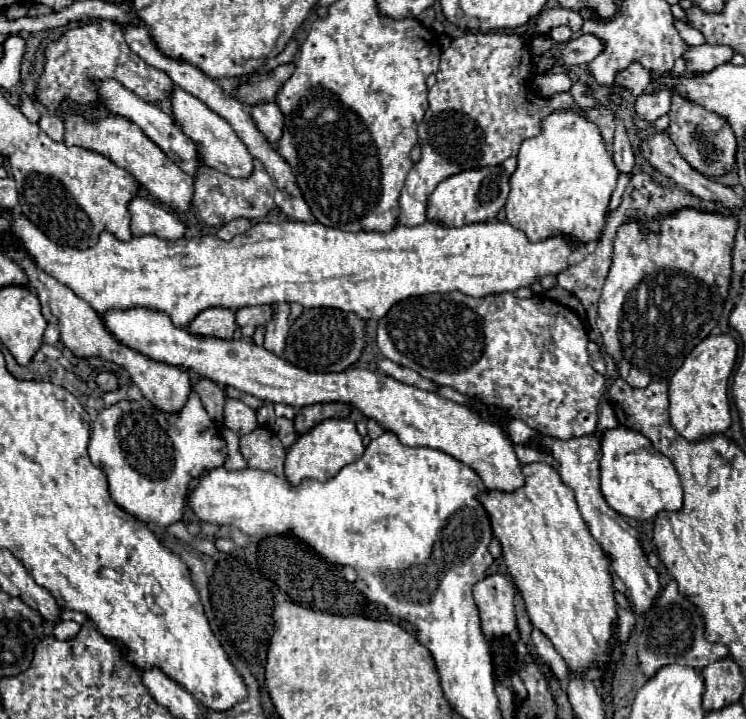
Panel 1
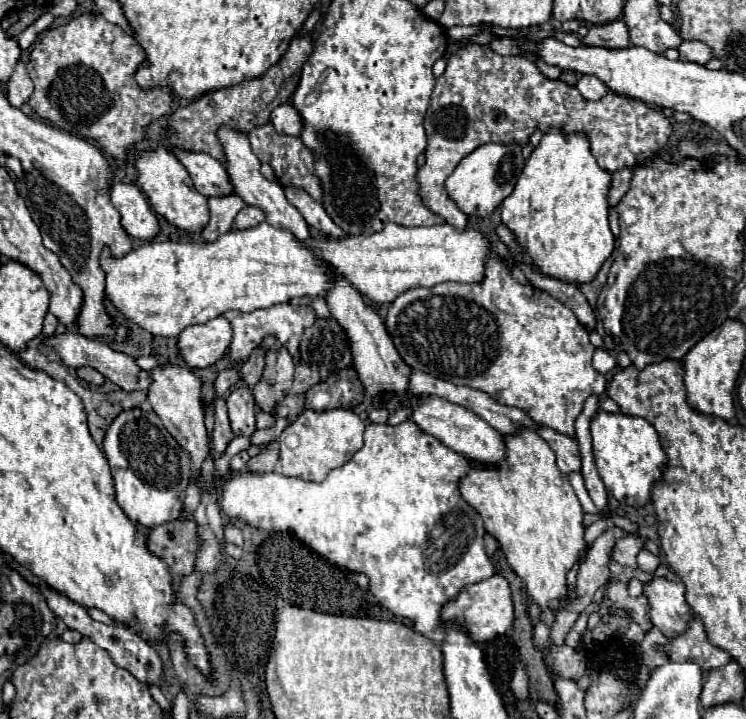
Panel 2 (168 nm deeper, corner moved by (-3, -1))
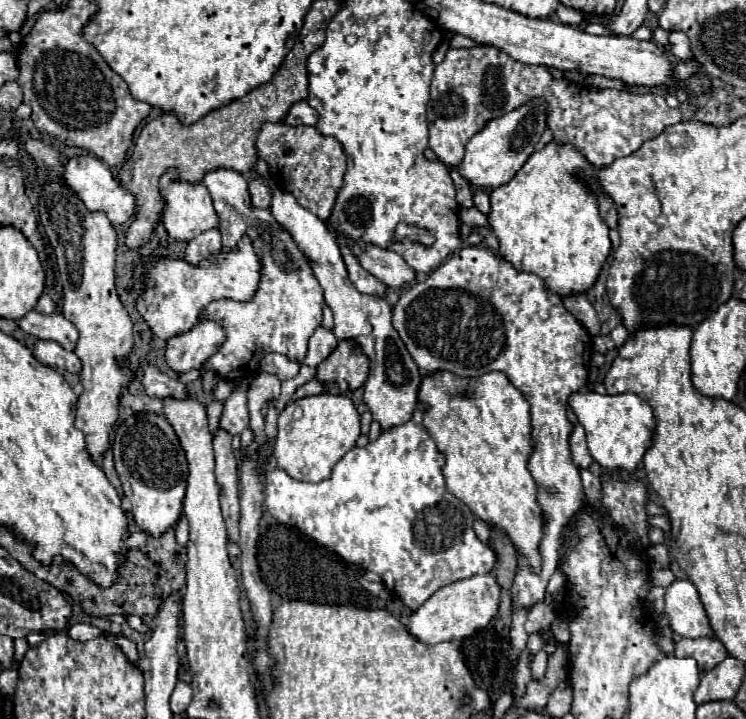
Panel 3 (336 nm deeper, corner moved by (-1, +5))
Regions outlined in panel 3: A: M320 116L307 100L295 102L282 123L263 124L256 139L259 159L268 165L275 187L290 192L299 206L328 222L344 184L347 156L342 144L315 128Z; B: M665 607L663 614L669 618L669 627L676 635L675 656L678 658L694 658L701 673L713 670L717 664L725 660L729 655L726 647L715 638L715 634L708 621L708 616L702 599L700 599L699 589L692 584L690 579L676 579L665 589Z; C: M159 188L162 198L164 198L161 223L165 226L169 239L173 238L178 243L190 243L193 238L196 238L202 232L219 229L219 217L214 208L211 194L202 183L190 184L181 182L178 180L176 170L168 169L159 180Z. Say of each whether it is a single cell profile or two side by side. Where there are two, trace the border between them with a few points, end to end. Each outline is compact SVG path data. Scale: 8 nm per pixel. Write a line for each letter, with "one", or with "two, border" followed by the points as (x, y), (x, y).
A: two, border (283, 122), (290, 125), (306, 124), (314, 126)
B: two, border (714, 637), (693, 638), (679, 636), (676, 638)
C: one

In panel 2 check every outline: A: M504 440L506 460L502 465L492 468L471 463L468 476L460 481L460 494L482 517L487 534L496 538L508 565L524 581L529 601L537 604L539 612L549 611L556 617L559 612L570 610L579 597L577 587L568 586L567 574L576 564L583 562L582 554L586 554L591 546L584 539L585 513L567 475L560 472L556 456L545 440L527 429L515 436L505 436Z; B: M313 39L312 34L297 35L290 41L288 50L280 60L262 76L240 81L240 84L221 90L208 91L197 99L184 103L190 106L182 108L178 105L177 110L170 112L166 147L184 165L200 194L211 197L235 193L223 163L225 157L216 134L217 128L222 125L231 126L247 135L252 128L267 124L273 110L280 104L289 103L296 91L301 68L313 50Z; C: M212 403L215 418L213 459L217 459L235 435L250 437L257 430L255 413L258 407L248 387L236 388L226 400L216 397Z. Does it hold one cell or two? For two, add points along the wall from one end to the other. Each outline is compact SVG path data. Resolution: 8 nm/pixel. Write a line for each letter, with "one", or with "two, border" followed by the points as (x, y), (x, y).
A: one
B: two, border (170, 149), (178, 145), (188, 150), (203, 151), (222, 162)
C: two, border (225, 400), (230, 429), (235, 434)

